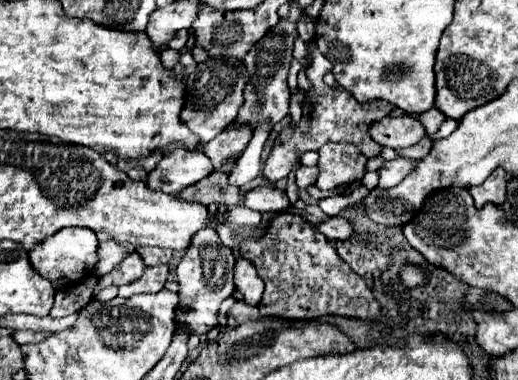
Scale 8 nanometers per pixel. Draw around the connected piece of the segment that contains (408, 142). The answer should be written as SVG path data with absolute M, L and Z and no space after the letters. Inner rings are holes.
M386 116L386 118L370 124L370 138L376 144L388 146L394 150L414 146L424 136L426 136L424 126L412 116L404 116L404 118Z

